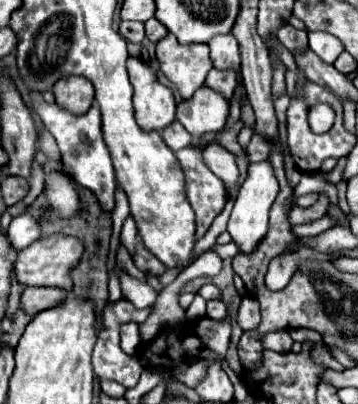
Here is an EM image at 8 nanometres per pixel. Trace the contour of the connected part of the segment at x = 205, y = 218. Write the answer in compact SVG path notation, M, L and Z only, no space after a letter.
M183 148L177 152L177 158L183 166L187 180L187 198L191 208L197 212L197 238L201 238L215 216L221 214L227 202L227 190L223 180L219 180L203 162L203 148Z

